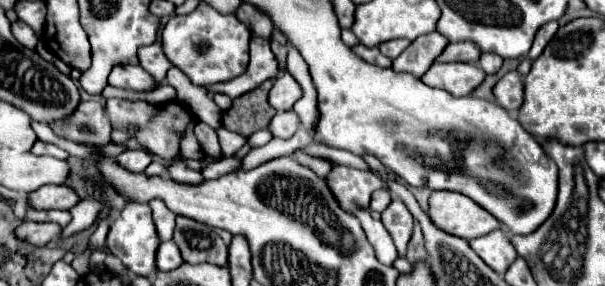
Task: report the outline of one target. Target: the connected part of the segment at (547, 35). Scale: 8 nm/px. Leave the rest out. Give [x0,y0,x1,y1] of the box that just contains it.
[528,22,558,60]

